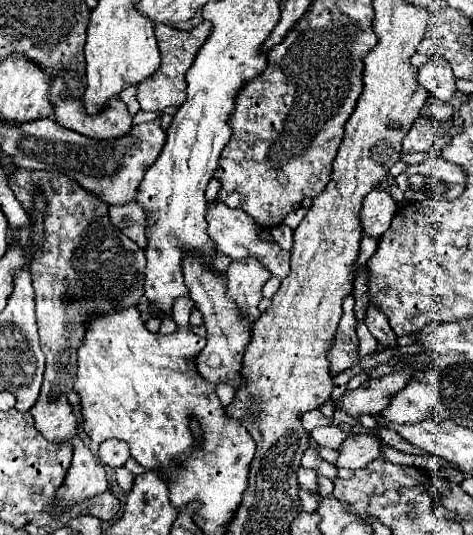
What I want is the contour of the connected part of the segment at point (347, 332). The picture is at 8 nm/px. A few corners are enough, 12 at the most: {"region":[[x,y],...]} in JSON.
{"region":[[353,295],[343,301],[343,317],[327,359],[333,373],[357,363]]}

